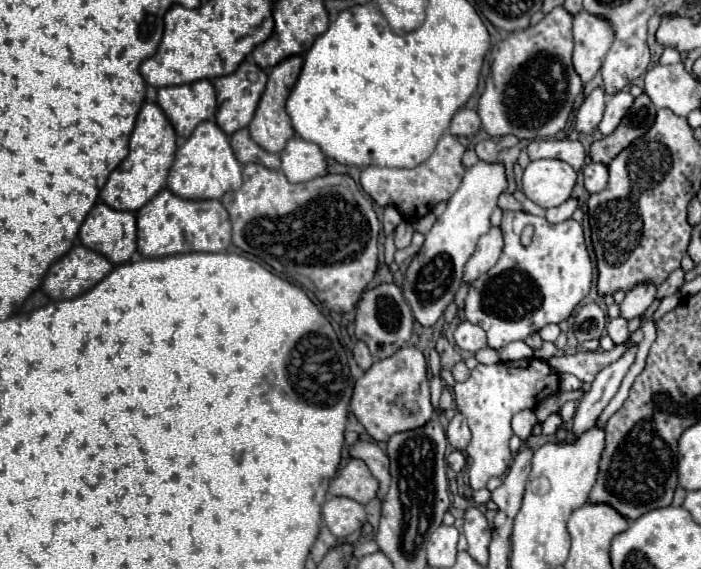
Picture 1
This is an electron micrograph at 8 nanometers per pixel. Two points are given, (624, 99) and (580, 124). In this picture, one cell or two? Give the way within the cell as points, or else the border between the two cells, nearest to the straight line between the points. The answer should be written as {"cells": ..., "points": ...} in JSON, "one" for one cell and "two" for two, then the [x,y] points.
{"cells":"two","points":[[597,134],[599,124],[601,123],[601,120],[604,116],[607,98]]}

